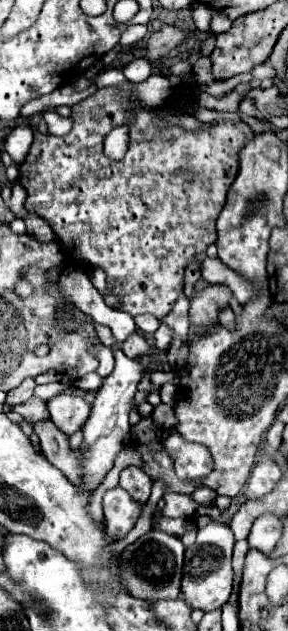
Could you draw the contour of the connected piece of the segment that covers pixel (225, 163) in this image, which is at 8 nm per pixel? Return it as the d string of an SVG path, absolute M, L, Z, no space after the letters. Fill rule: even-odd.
M181 82L175 90L175 96L169 98L169 102L165 104L165 108L149 108L145 104L139 102L137 94L129 94L121 88L101 88L97 90L93 96L85 98L83 102L73 106L73 128L69 134L65 136L53 136L53 134L41 134L35 132L35 140L31 144L29 154L25 156L25 160L19 164L19 184L25 188L27 198L25 198L25 208L41 218L45 218L49 222L49 226L53 228L57 240L61 246L65 246L65 252L71 254L71 258L97 258L97 266L105 270L107 274L107 286L113 294L117 294L121 298L121 306L119 310L129 312L131 316L137 314L153 314L155 318L163 318L165 314L171 312L173 304L177 302L177 298L183 294L183 286L185 286L185 268L193 262L193 258L197 254L203 254L207 250L209 244L213 244L217 240L217 232L215 232L215 222L217 216L221 212L221 208L225 206L225 198L227 198L227 190L233 184L233 180L237 178L239 172L239 150L243 150L243 146L247 142L253 140L253 130L237 116L237 114L227 114L225 118L219 118L215 124L203 128L203 130L195 130L195 132L187 132L181 126L167 126L167 128L159 128L155 124L157 118L163 118L165 114L175 114L175 112L183 112L191 102L193 102L193 92L191 92L191 84ZM121 124L129 124L129 150L125 154L125 158L121 160L111 160L103 154L103 140L105 136L121 126Z

